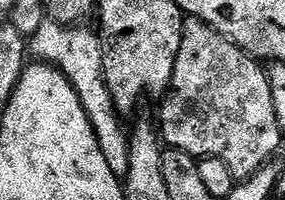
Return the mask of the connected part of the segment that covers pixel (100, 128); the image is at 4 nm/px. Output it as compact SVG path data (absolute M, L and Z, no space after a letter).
M47 20L40 24L40 28L29 39L28 54L39 63L55 66L70 81L72 88L76 88L76 96L80 96L80 104L84 104L84 112L88 112L88 120L96 132L96 138L100 140L104 160L108 160L108 168L112 168L117 178L125 179L130 151L128 130L127 127L122 127L123 119L114 107L104 80L102 39L93 29L90 31L85 30L86 28L82 24L61 26L58 22Z

